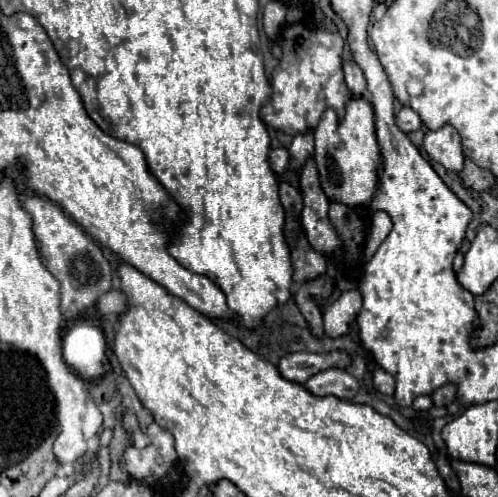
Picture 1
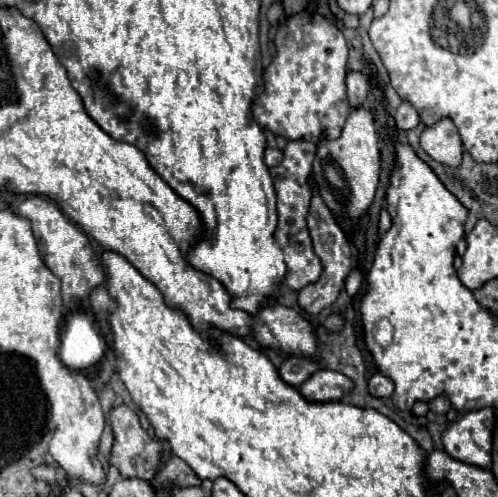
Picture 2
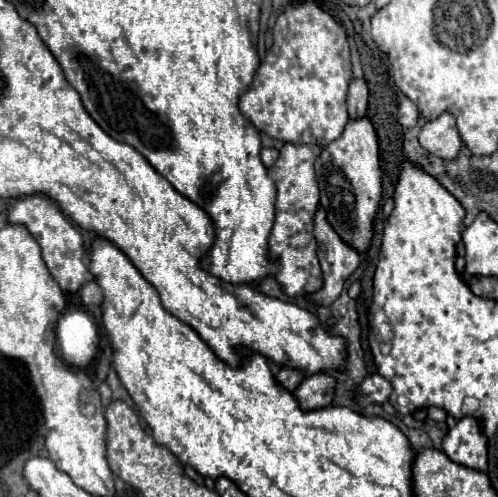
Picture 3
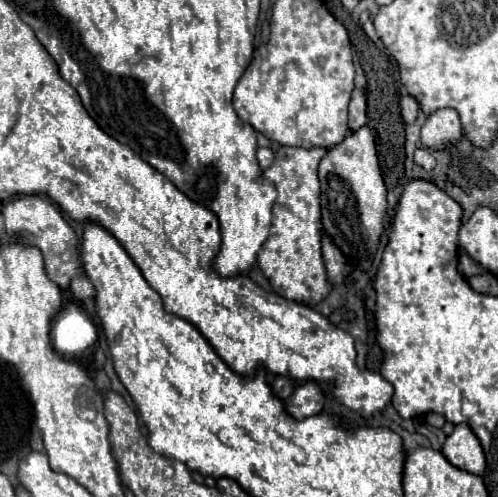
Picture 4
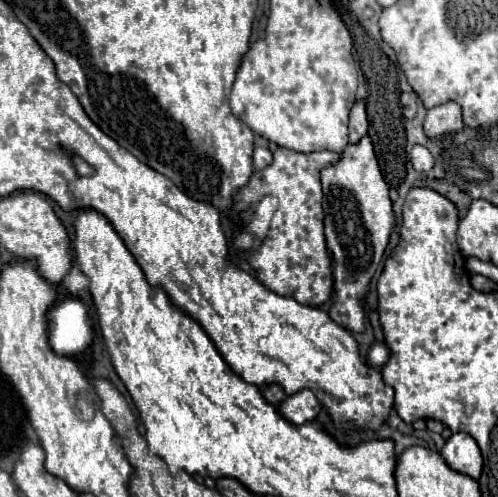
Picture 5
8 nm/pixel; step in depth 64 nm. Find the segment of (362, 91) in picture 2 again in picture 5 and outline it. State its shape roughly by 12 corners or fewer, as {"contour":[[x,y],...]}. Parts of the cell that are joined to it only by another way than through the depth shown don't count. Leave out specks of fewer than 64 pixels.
{"contour":[[362,102],[350,112],[350,142],[358,144],[368,134],[368,118]]}

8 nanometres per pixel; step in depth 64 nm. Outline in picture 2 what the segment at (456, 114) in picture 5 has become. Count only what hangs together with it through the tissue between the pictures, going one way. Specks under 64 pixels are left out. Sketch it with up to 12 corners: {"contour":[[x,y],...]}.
{"contour":[[450,118],[426,126],[420,146],[460,164],[462,140]]}

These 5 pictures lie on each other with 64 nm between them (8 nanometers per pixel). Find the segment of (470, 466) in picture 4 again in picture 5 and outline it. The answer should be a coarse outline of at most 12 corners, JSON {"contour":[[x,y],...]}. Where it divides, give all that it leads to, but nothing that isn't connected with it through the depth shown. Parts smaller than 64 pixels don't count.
{"contour":[[466,432],[452,434],[440,454],[452,470],[480,478],[482,454]]}

